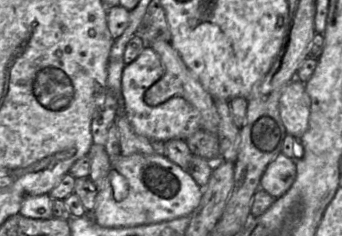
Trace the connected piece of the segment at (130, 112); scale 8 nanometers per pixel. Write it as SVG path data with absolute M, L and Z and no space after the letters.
M146 46L134 61L126 64L122 72L122 112L138 135L161 142L185 140L202 128L201 114L191 103L180 96L173 96L155 106L148 105L144 100L146 91L159 81L164 73L165 68L159 55L149 46Z

